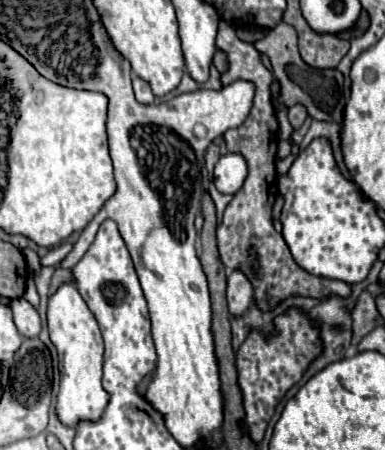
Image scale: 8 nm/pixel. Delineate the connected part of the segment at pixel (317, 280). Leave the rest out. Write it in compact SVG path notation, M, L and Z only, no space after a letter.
M221 19L219 21L219 31L217 31L217 51L223 51L227 55L229 69L221 73L221 85L225 83L235 83L237 79L249 79L257 87L255 97L253 97L253 107L241 123L241 127L233 127L225 133L225 143L229 153L237 153L245 157L247 161L247 179L233 195L233 201L227 205L225 215L221 225L217 227L217 245L221 253L221 261L227 267L227 271L241 269L249 277L255 289L255 297L259 303L259 309L267 311L273 309L281 299L289 295L305 295L305 297L329 297L333 293L347 297L351 293L351 287L343 281L337 279L325 279L307 273L301 269L295 259L291 257L291 251L283 237L273 229L273 219L271 219L271 207L277 197L277 171L275 171L275 155L277 155L277 119L275 119L275 109L271 103L271 81L273 75L269 69L263 67L261 63L261 53L241 41L235 35L235 25Z

